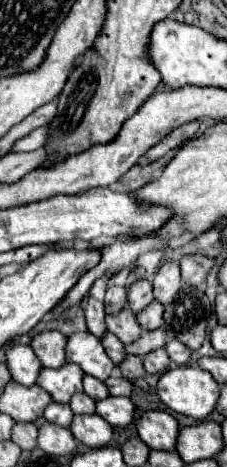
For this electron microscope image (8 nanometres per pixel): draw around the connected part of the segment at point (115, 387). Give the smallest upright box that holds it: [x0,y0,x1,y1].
[105,377,131,395]

